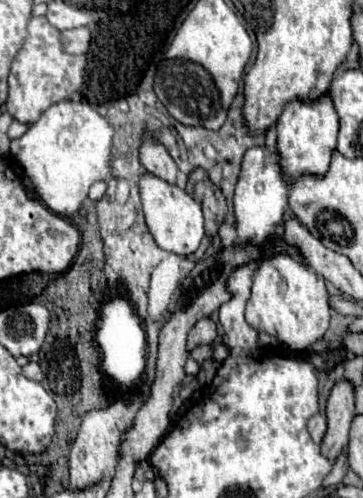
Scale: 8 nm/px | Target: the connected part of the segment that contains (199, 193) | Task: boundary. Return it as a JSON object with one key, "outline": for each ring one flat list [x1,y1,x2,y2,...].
{"outline":[[195,169,189,175,185,191,189,195,193,195,193,199,197,199,201,203,201,207,203,207,205,235,207,237,215,237,217,229,223,223,225,213,227,213,227,201,223,197,221,189,211,183,211,179,207,177,205,169]]}

